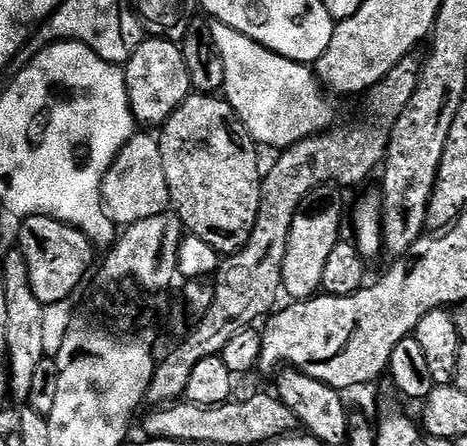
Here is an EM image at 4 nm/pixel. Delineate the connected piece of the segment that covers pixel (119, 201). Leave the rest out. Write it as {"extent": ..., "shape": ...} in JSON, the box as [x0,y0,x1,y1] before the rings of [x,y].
{"extent":[101,133,170,229],"shape":[[[134,133],[115,157],[111,169],[103,177],[101,204],[107,217],[124,229],[147,217],[166,214],[170,210],[167,178],[163,171],[163,160],[158,140],[152,135]]]}

